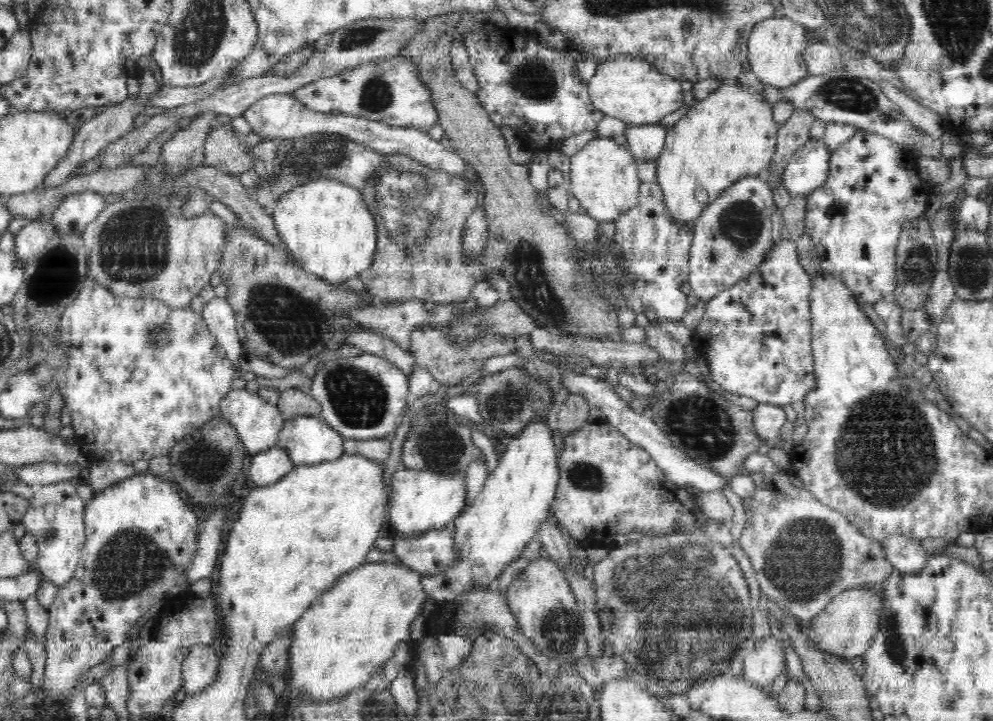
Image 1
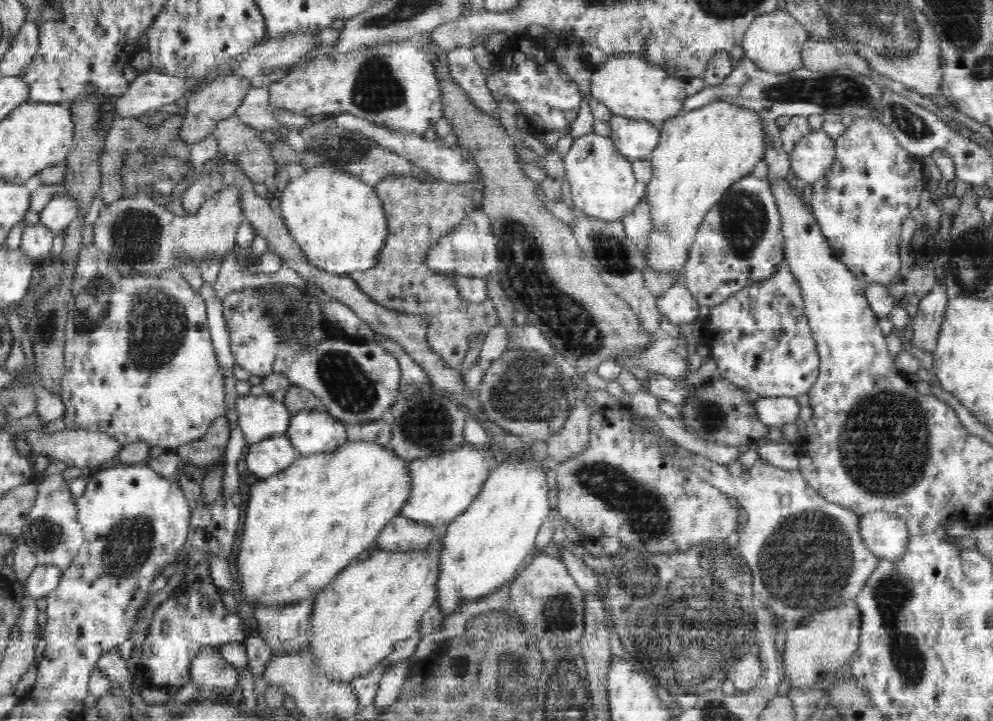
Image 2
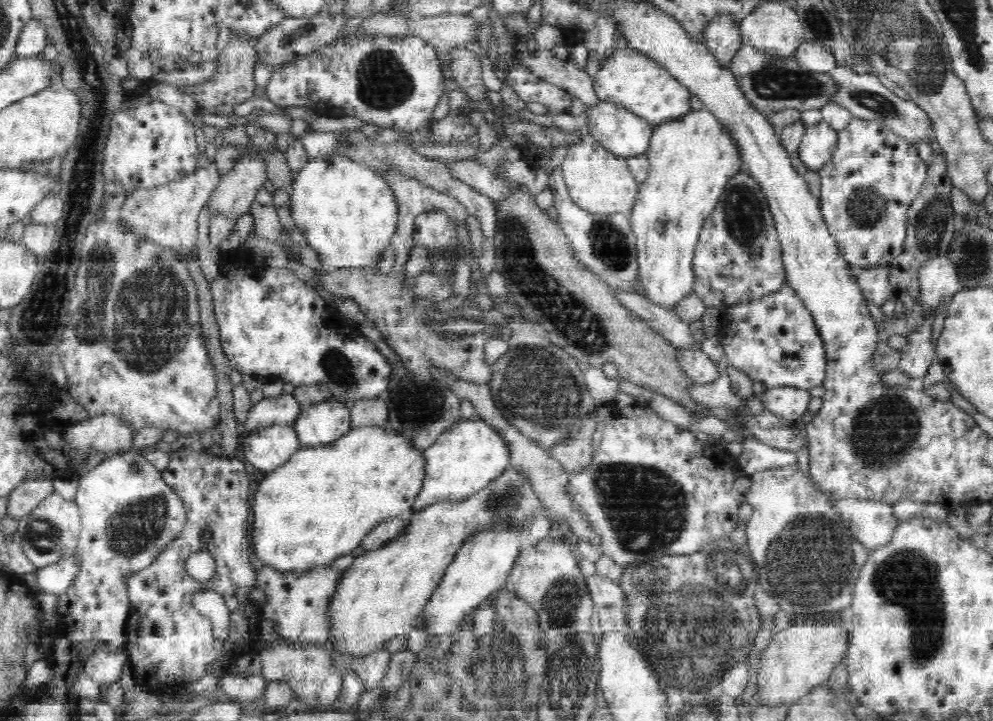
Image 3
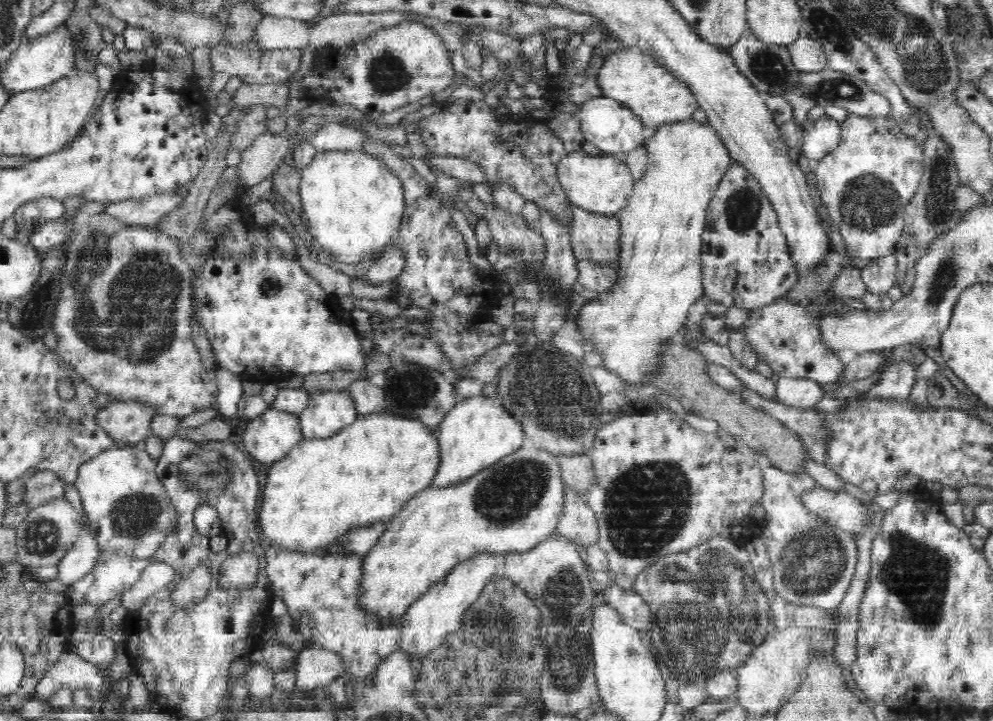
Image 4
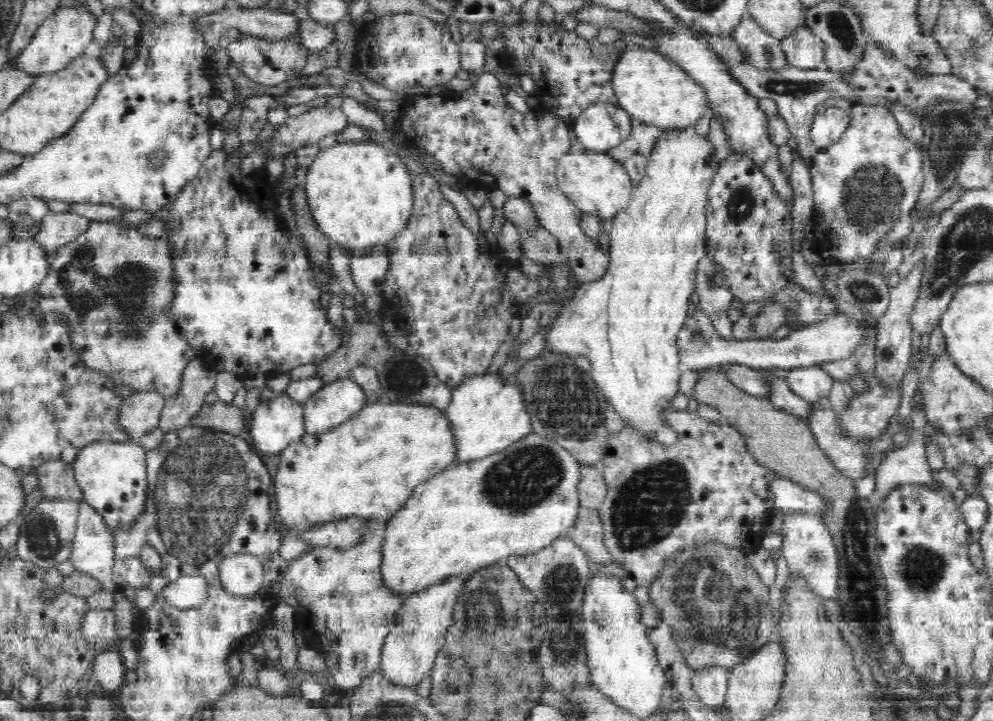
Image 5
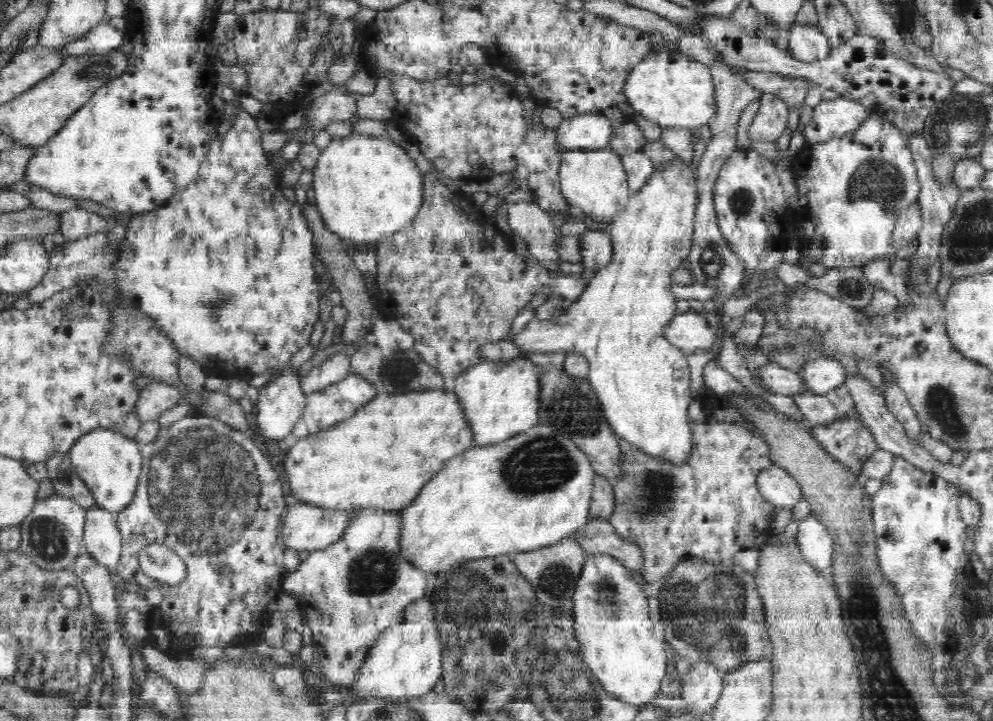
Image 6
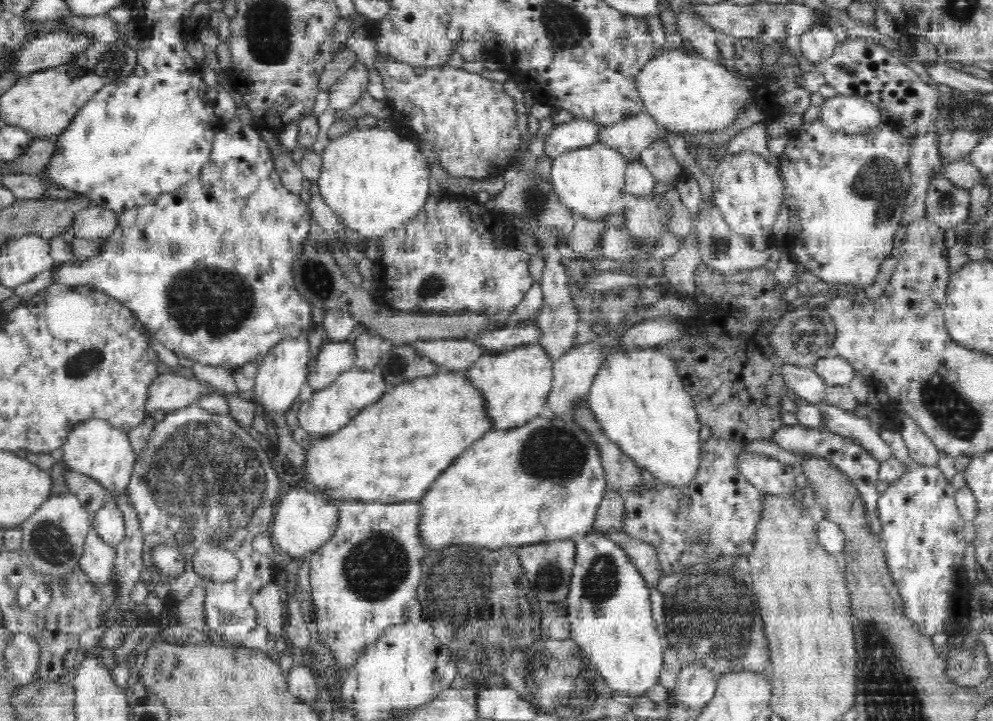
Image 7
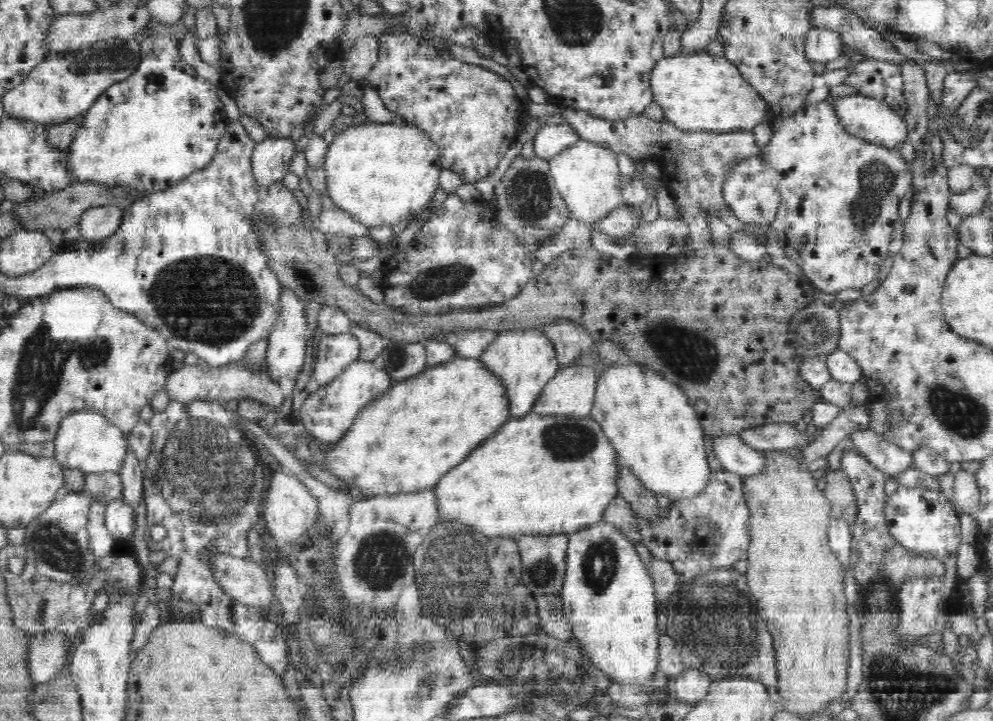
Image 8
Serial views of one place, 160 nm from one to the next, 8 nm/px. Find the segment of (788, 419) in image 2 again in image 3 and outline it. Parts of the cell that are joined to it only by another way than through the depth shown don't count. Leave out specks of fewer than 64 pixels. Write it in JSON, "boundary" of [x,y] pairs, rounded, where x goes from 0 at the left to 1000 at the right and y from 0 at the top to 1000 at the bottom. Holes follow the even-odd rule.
{"boundary":[[[781,535],[773,540],[766,553],[771,558],[773,570],[796,583],[806,581],[814,570],[816,541],[800,535]]]}

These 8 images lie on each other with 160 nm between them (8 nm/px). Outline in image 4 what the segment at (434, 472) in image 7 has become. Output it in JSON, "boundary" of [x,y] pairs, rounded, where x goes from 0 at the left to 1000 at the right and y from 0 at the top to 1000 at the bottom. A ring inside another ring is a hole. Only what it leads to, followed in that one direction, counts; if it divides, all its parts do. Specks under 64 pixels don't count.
{"boundary":[[[378,570],[362,580],[330,607],[306,606],[292,627],[277,639],[268,666],[261,712],[264,738],[274,756],[298,766],[316,766],[334,756],[340,741],[352,730],[389,724],[427,675],[433,675],[444,645],[441,595],[431,592],[417,577]]]}

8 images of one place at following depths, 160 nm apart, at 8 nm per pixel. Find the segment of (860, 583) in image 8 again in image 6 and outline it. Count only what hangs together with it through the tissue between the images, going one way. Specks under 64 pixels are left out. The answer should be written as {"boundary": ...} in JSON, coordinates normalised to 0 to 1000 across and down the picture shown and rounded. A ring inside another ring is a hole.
{"boundary":[[[858,573],[852,583],[846,583],[838,591],[818,591],[813,594],[822,616],[828,620],[836,634],[844,639],[869,673],[875,664],[871,646],[875,635],[885,621],[878,601],[865,585]]]}

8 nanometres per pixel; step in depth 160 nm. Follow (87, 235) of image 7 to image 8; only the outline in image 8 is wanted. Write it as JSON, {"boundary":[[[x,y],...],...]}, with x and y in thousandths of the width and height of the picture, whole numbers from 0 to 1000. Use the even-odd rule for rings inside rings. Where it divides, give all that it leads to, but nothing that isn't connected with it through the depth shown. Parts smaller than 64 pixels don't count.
{"boundary":[[[106,286],[89,290],[78,304],[82,326],[86,331],[101,334],[117,325],[125,302],[125,290]]]}

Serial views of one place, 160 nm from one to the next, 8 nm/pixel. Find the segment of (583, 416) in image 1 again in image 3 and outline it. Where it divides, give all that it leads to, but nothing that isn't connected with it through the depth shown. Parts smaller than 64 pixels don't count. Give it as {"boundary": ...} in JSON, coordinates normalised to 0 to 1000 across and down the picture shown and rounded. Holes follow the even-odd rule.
{"boundary":[[[599,584],[591,585],[585,605],[570,612],[568,617],[560,617],[552,626],[554,634],[558,634],[558,638],[564,642],[574,663],[584,653],[590,652],[596,641],[597,630],[594,613],[600,589]]]}

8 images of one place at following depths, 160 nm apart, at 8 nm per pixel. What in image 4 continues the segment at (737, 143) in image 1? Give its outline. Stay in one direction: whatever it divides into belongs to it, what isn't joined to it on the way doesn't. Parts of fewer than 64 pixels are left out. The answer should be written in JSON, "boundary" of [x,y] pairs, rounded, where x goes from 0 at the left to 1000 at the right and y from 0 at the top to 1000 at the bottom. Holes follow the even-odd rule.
{"boundary":[[[698,165],[665,173],[652,194],[650,208],[651,239],[639,251],[637,270],[620,298],[623,311],[622,376],[619,377],[618,391],[608,404],[588,404],[575,438],[581,469],[590,485],[603,492],[606,502],[604,510],[623,526],[624,545],[633,552],[666,527],[674,483],[683,476],[688,452],[693,445],[695,424],[709,408],[707,341],[711,291],[727,241],[737,225],[723,184],[715,173]]]}

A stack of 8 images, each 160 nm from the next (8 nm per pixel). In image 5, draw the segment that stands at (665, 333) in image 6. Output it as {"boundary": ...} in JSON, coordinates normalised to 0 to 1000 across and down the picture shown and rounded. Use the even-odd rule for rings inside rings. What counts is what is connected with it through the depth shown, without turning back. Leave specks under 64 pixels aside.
{"boundary":[[[695,417],[691,447],[685,452],[681,472],[686,502],[691,505],[695,513],[714,513],[719,506],[731,502],[761,512],[798,513],[804,508],[831,506],[858,495],[860,481],[863,480],[864,469],[866,469],[864,449],[871,445],[877,449],[881,447],[874,441],[865,447],[848,436],[842,444],[834,444],[824,451],[800,458],[787,472],[778,472],[775,466],[747,472],[738,467],[732,470],[722,462],[717,442],[705,427],[699,426]]]}

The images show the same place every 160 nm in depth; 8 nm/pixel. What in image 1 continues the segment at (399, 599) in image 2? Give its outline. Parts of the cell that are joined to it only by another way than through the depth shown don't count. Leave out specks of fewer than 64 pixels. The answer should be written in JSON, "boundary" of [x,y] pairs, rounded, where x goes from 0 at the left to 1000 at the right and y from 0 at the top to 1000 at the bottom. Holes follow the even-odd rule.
{"boundary":[[[400,778],[365,781],[340,802],[295,865],[291,924],[297,951],[315,968],[342,965],[365,953],[405,890],[418,881],[420,857],[429,854],[427,799]]]}

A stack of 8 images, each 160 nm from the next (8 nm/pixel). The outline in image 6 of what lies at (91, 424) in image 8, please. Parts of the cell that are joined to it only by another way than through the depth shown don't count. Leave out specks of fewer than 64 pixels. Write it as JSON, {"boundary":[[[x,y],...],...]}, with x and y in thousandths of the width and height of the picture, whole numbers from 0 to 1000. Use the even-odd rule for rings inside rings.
{"boundary":[[[99,591],[87,602],[81,602],[67,628],[75,652],[94,682],[99,703],[119,712],[131,696],[137,681],[143,646],[141,619],[135,607],[111,592]]]}

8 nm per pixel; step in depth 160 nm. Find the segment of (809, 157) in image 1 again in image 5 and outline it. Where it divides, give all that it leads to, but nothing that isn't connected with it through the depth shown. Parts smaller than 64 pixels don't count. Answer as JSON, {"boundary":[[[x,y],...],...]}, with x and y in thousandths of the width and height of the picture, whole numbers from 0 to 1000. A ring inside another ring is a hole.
{"boundary":[[[836,147],[824,151],[816,175],[816,189],[820,201],[825,208],[837,202],[855,179],[858,166],[858,147]]]}

